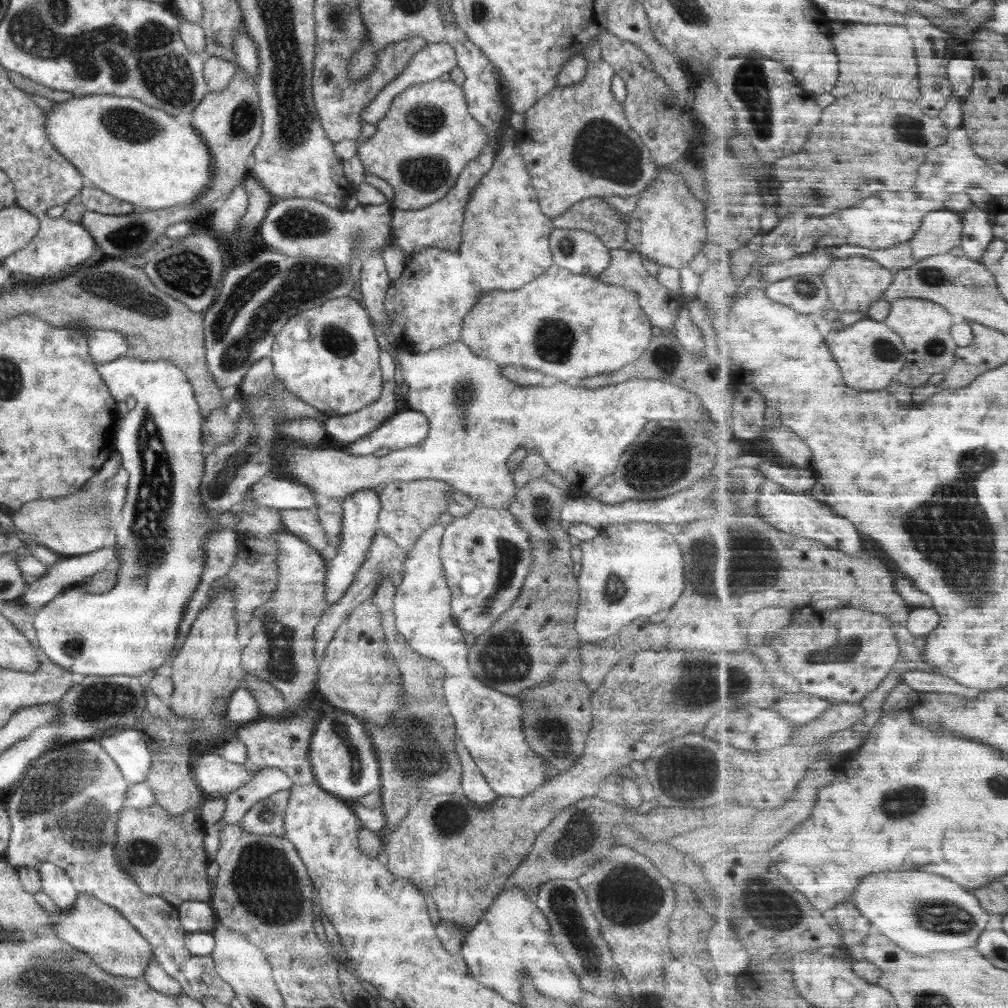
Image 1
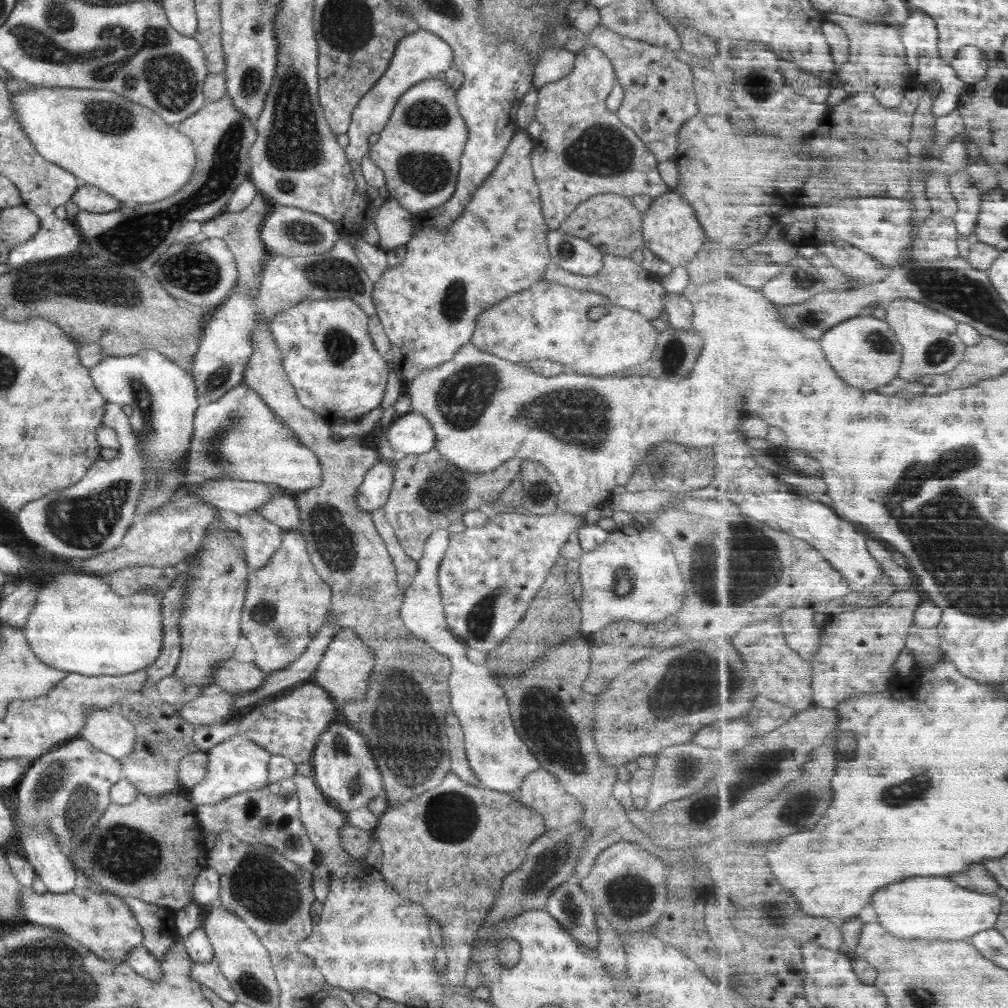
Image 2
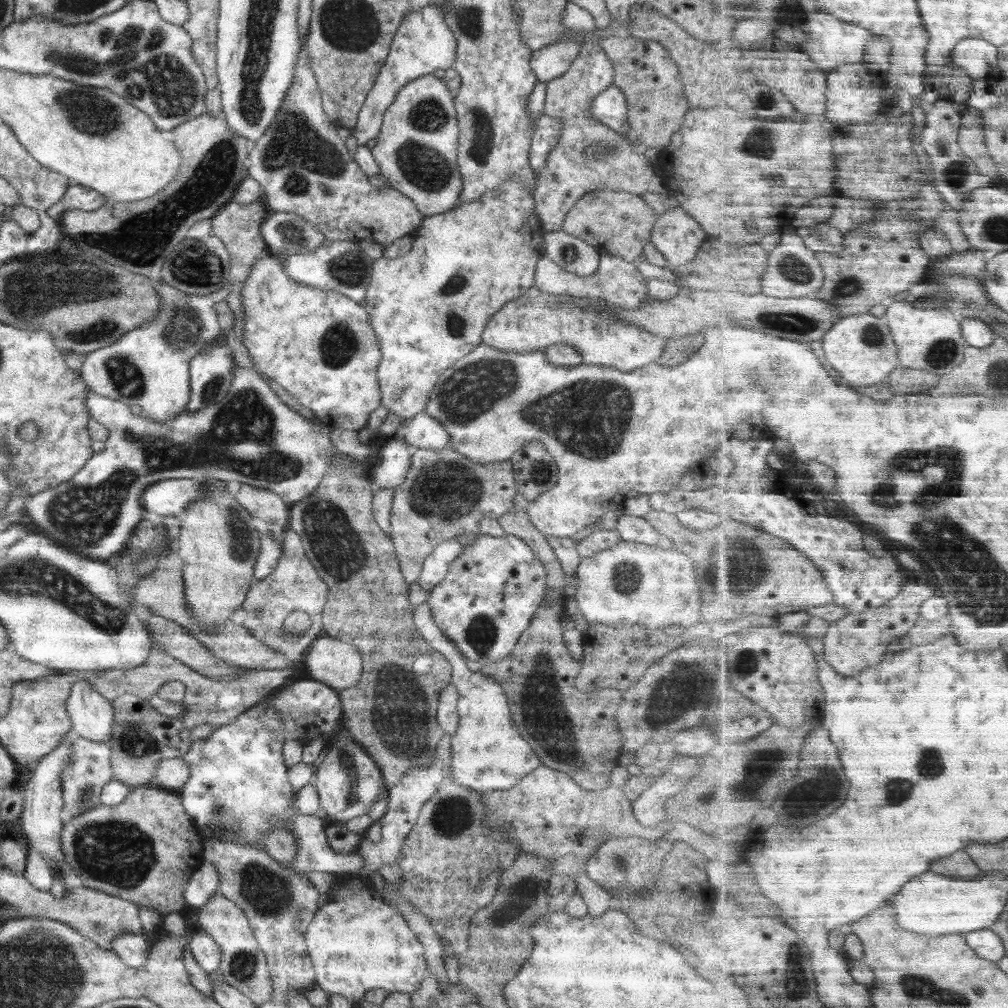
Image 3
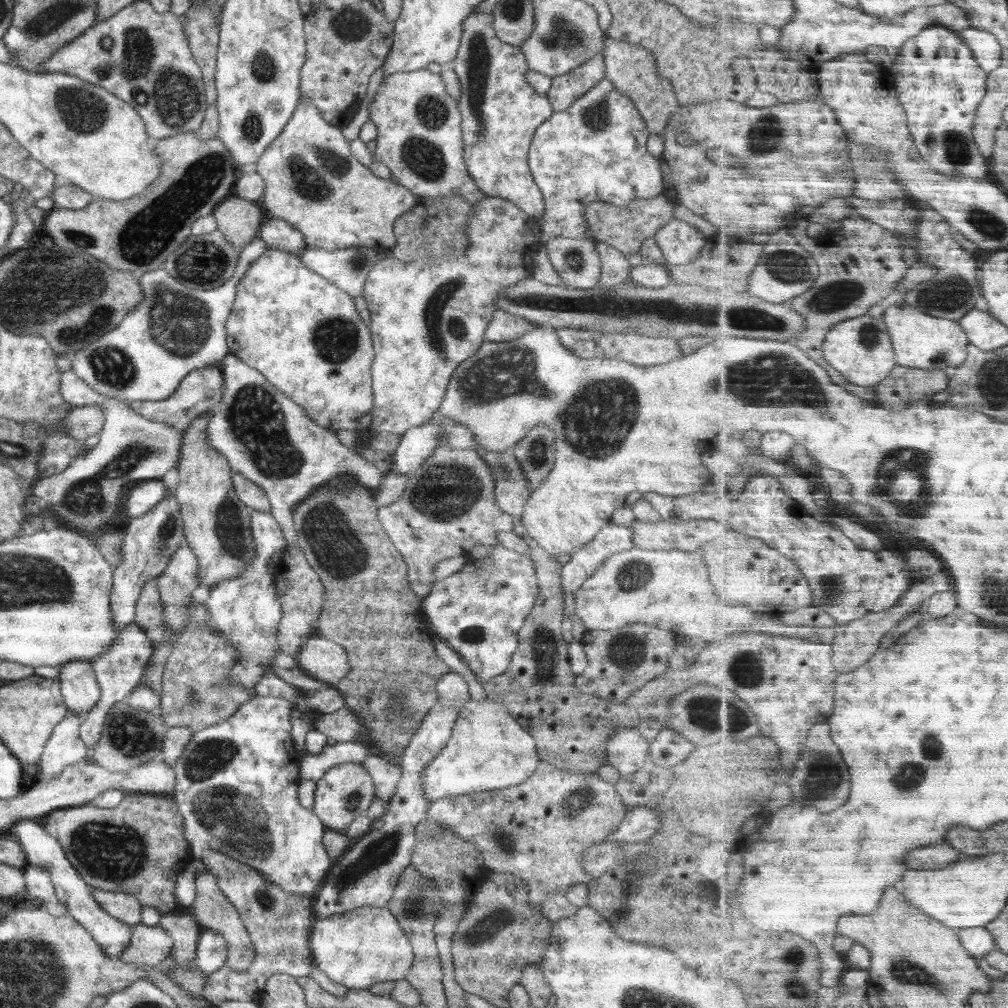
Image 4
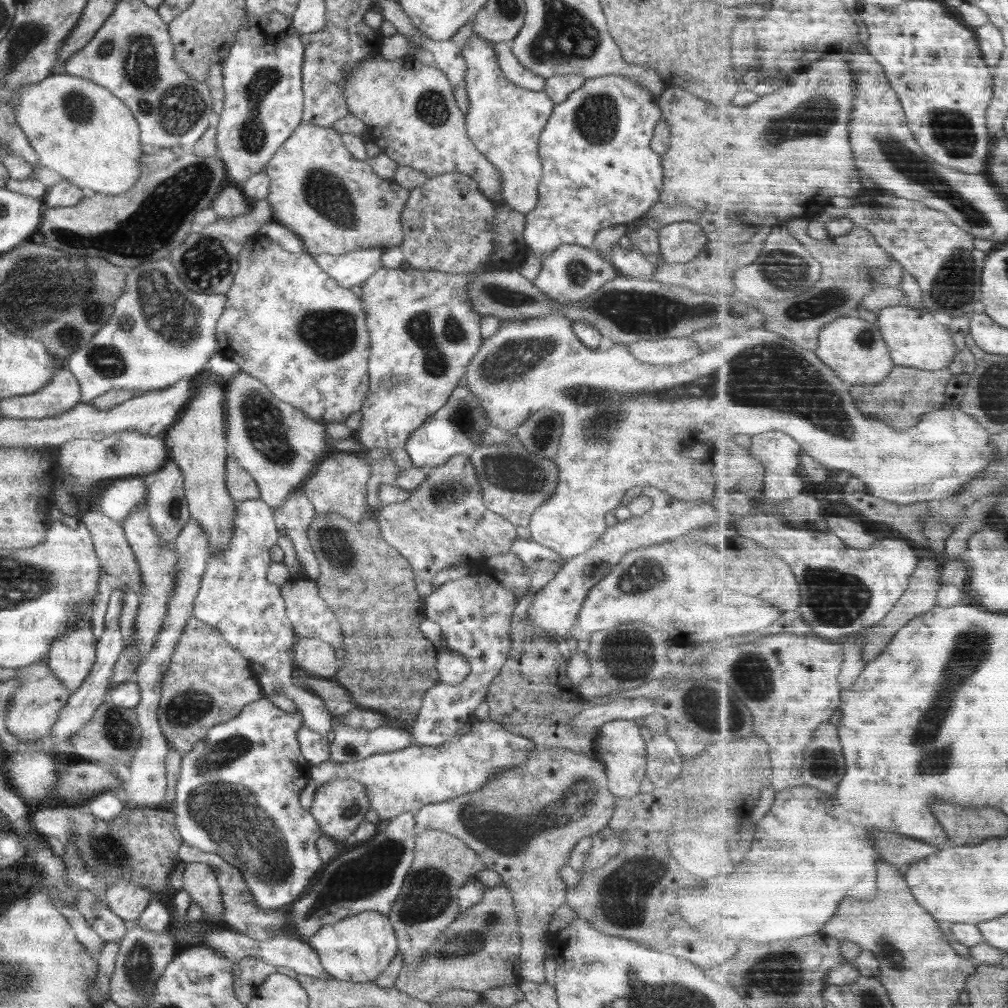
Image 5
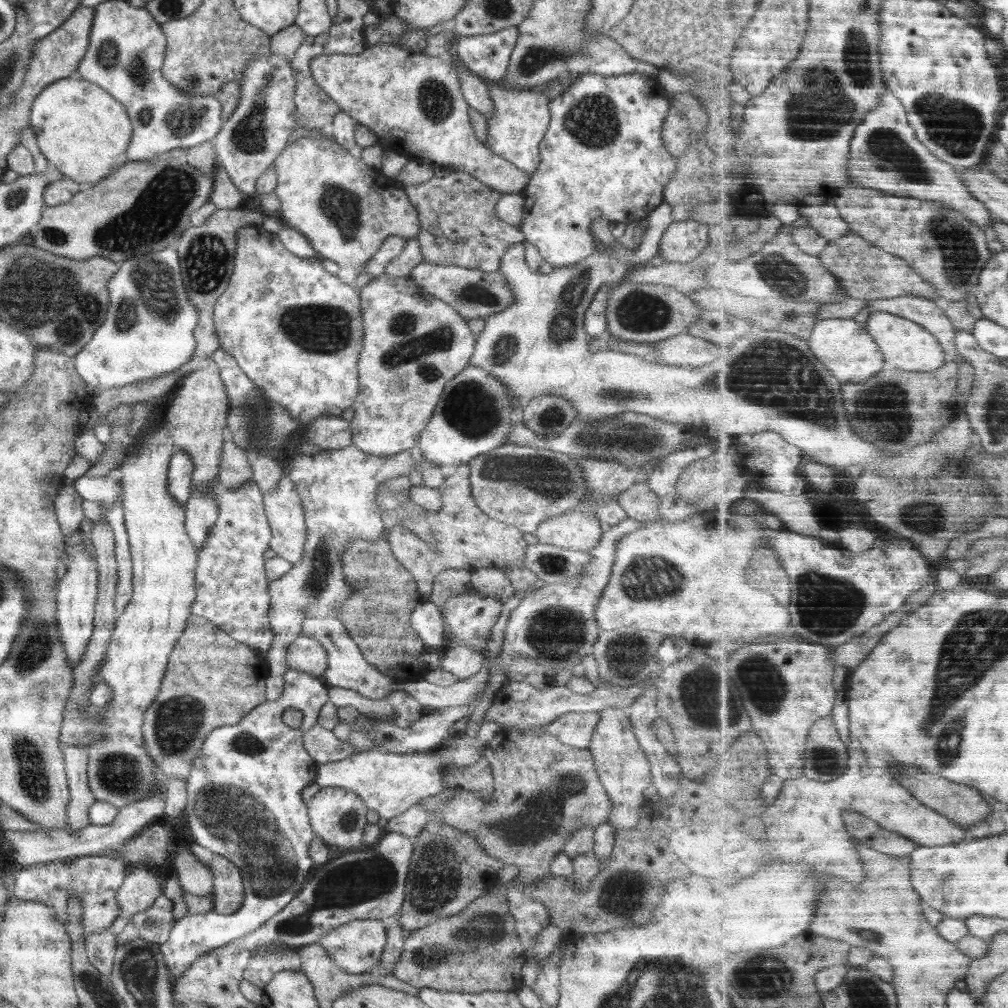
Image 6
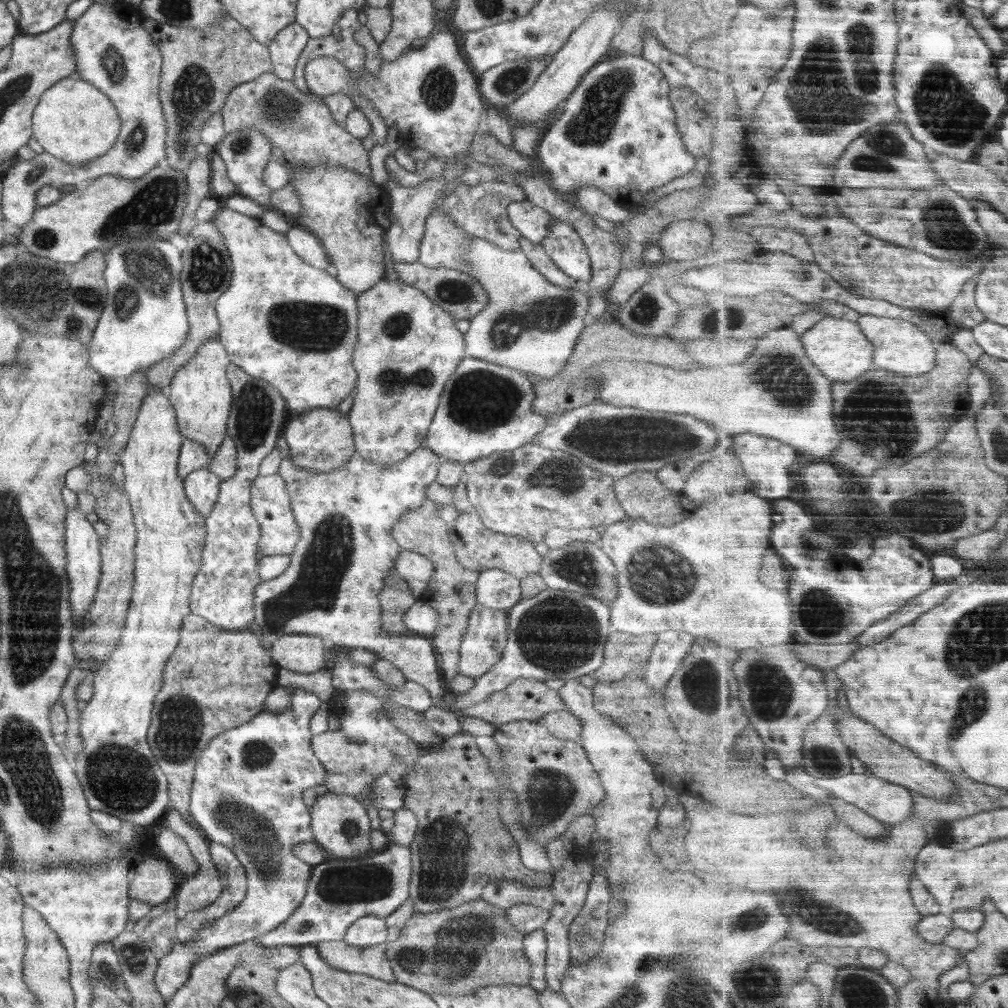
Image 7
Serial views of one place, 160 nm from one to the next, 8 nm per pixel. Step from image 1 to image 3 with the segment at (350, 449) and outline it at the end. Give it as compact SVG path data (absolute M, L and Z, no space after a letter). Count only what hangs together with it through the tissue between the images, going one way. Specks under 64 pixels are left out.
M426 413L416 414L412 420L402 423L406 427L404 440L413 448L442 449L451 446L448 431Z

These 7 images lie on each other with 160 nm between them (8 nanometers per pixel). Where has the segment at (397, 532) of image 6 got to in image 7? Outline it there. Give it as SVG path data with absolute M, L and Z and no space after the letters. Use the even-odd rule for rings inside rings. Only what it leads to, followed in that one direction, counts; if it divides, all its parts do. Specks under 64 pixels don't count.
M461 478L461 481L452 489L454 497L452 506L457 508L459 515L456 522L449 526L449 537L454 547L456 558L463 567L478 572L489 568L499 568L519 579L540 574L543 556L536 551L535 545L531 540L521 536L506 536L486 528L482 524L476 509L468 500L464 478ZM401 550L395 566L399 575L409 584L412 595L420 599L431 579L432 563L423 554Z

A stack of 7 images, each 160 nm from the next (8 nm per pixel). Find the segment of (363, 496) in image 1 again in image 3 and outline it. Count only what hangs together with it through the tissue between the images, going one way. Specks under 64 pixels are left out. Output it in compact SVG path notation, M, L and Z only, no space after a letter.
M389 438L387 444L378 450L378 459L371 463L372 473L368 478L371 479L372 486L393 489L395 486L402 484L410 468L411 453L412 449L404 439Z

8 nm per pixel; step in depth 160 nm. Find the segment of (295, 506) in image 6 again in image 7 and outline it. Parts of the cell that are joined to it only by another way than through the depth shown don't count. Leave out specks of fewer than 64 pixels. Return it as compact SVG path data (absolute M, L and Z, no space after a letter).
M278 474L256 476L250 487L252 514L260 525L259 551L266 556L291 555L300 540L300 529L294 520L291 500L287 493L285 480Z

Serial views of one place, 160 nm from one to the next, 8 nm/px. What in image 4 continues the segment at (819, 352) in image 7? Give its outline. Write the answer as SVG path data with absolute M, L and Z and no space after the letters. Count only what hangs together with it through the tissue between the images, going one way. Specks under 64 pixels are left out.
M869 314L832 327L825 340L825 357L850 382L860 386L875 387L883 383L899 365L887 321Z

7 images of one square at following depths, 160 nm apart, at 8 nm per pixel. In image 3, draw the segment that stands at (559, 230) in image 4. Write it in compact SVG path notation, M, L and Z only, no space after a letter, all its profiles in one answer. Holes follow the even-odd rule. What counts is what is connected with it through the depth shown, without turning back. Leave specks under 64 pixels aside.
M614 84L596 96L590 107L590 113L592 113L592 117L596 118L596 121L600 121L608 129L632 139L633 133L628 126L626 110L625 94ZM540 116L536 122L536 128L531 136L531 146L529 149L529 165L535 175L545 169L548 153L558 145L562 133L562 124L554 117Z

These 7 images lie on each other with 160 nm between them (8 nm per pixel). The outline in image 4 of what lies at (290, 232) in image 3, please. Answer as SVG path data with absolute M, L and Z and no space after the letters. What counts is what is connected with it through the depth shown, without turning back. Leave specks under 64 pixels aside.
M276 217L262 224L257 236L265 242L267 248L288 252L292 256L300 257L307 248L302 233L292 224Z

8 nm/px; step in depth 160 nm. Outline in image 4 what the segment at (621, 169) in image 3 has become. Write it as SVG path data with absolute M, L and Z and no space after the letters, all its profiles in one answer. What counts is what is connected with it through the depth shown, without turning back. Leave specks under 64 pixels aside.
M599 52L584 64L563 75L551 77L552 82L545 97L554 112L562 112L576 99L585 95L605 77L604 55Z

